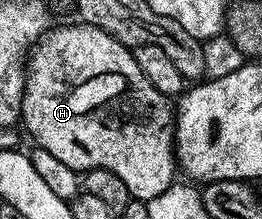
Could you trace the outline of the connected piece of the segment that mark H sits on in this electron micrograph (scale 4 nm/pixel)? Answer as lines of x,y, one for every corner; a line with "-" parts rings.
75,24
61,29
53,27
33,45
26,62
20,121
36,140
35,144
50,151
66,167
77,171
114,171
126,183
129,198
150,202
169,189
178,177
173,102
146,79
129,46
98,27

